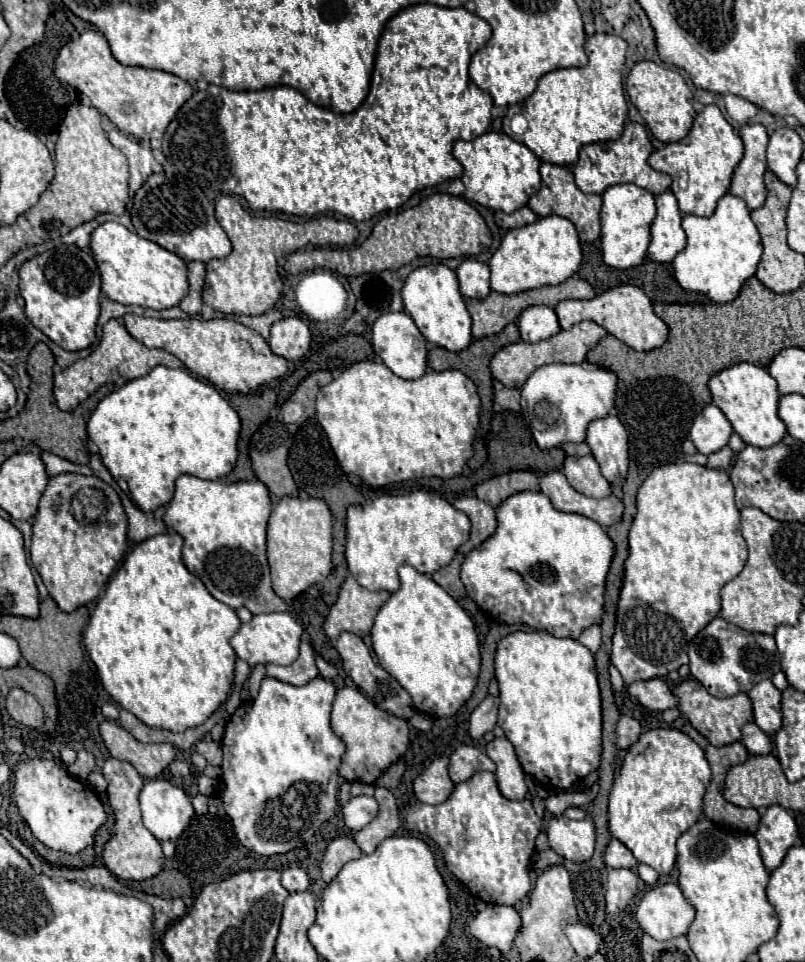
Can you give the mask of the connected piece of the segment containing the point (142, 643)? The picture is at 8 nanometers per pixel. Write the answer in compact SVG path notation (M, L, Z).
M169 530L169 532L165 532L165 534L159 534L159 536L151 536L149 540L143 540L141 544L137 544L137 546L129 552L129 556L125 558L125 562L121 564L121 568L119 568L119 570L113 574L113 578L109 580L107 590L105 590L103 598L99 598L97 608L95 608L95 612L91 614L91 620L89 620L89 624L87 624L85 632L83 632L85 648L87 648L89 656L91 656L93 664L97 666L97 674L99 674L99 678L101 678L103 688L111 694L111 698L113 698L119 706L123 706L125 710L133 712L133 714L135 714L141 722L145 722L147 726L163 728L163 730L171 730L171 732L183 732L183 730L187 730L187 728L201 726L201 724L227 700L227 696L229 696L229 692L231 692L233 672L235 672L235 660L237 660L235 650L233 650L231 644L229 644L229 638L231 638L231 636L239 630L239 626L241 626L241 620L237 618L235 610L229 608L227 604L215 600L215 598L207 592L207 588L203 586L203 582L201 582L197 576L193 576L193 574L185 568L185 564L183 564L183 560L181 560L181 548L183 548L183 538L181 538L177 532L173 532L173 530Z

